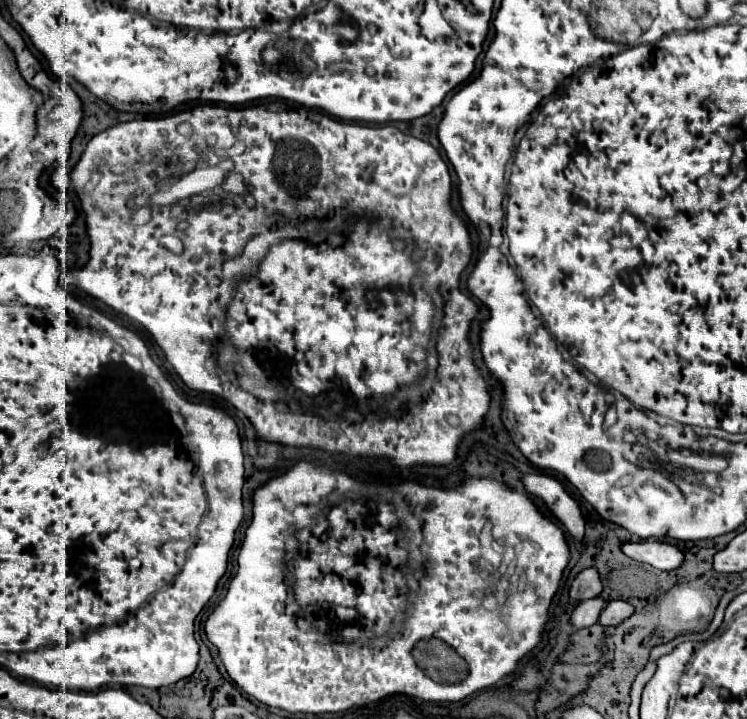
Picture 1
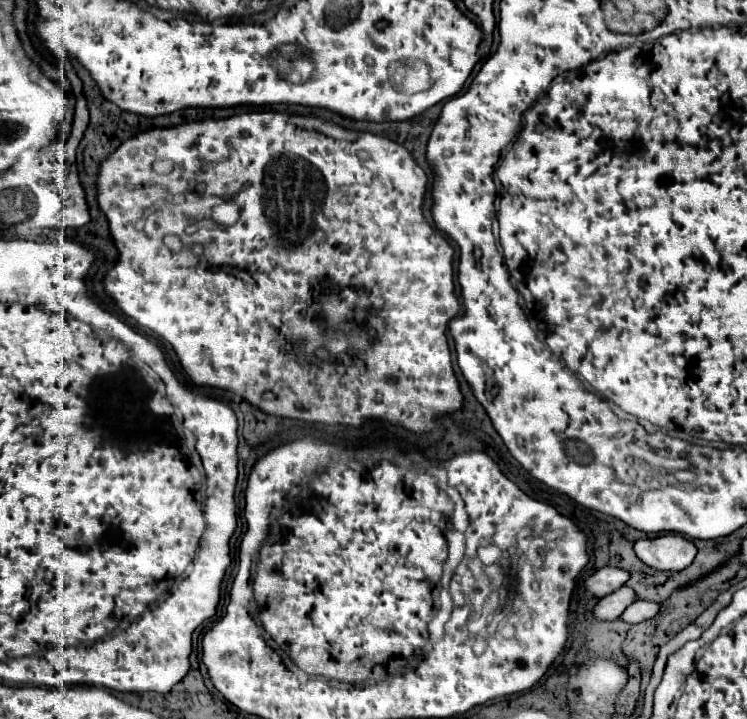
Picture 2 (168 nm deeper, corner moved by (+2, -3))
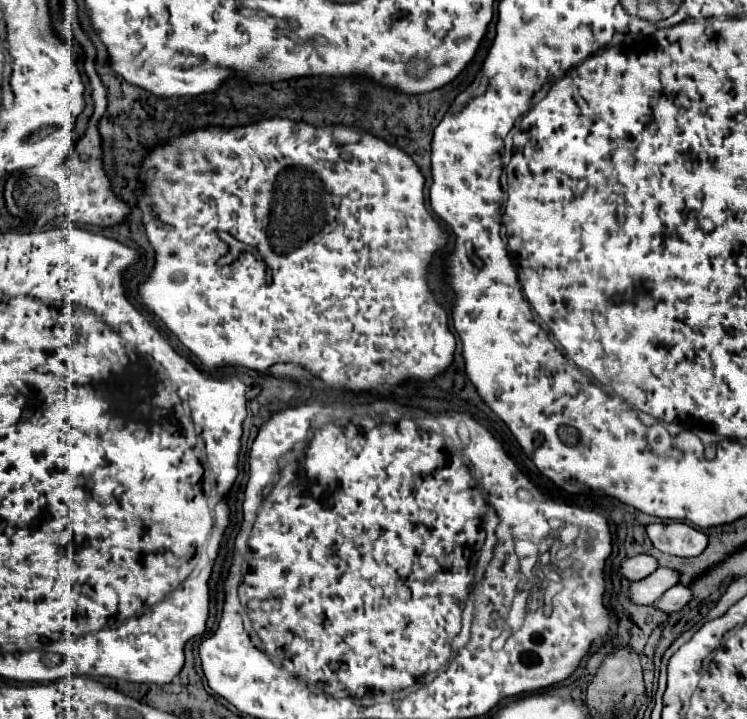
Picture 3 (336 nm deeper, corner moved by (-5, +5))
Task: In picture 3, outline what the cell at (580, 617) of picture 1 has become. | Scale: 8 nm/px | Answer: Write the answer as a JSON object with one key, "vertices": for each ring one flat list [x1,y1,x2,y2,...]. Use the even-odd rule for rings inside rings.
{"vertices":[[658,568,648,578,632,582,632,586,630,586,630,598,636,604,656,602,668,588,676,586,678,580,680,580,680,572,676,572,672,568]]}

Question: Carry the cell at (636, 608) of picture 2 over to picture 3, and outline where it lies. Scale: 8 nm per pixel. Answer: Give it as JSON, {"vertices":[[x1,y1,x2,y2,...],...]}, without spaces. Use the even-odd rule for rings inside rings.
{"vertices":[[678,584,678,586,666,590,666,596,658,598,658,602,654,602,654,604,660,610,670,614,670,612,680,612,690,600,692,600,692,590,688,586,684,586,684,584]]}

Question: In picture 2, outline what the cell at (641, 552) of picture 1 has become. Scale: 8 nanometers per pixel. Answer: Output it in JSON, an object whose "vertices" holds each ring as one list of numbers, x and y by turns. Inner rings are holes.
{"vertices":[[663,534,637,540,633,550,643,564,655,570,683,570,693,562,697,554,695,544,679,534]]}

